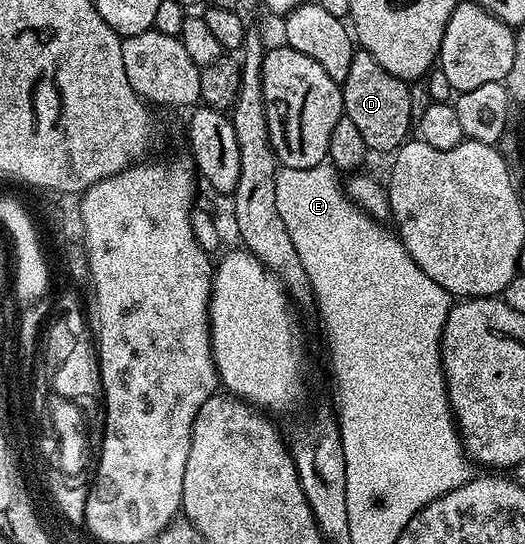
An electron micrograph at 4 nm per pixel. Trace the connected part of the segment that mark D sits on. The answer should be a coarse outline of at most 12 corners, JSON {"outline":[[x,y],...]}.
{"outline":[[356,51],[343,114],[372,153],[412,135],[408,81]]}

